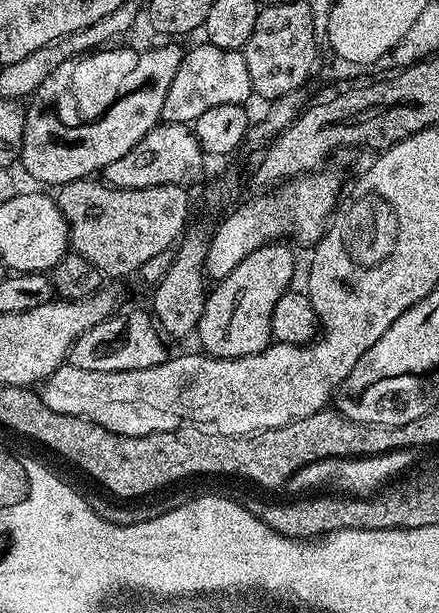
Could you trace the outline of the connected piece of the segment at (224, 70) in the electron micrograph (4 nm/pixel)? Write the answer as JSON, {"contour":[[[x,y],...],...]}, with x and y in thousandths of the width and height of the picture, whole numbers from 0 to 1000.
{"contour":[[[458,70],[421,85],[405,122],[396,122],[396,135],[387,135],[378,168],[369,168],[369,192],[385,204],[435,206],[451,188],[460,188],[460,181],[478,181],[478,175],[499,175],[503,168],[556,171],[563,158],[574,157],[569,116],[560,116],[554,85]]]}

